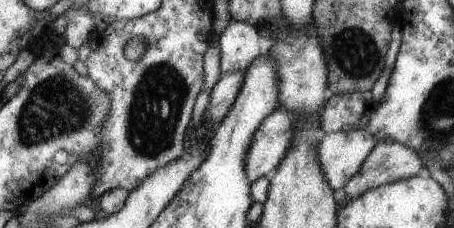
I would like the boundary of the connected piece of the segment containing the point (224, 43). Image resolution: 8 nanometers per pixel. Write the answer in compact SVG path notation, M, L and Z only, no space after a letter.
M227 22L219 40L221 73L233 73L248 69L261 55L259 28L244 22Z

